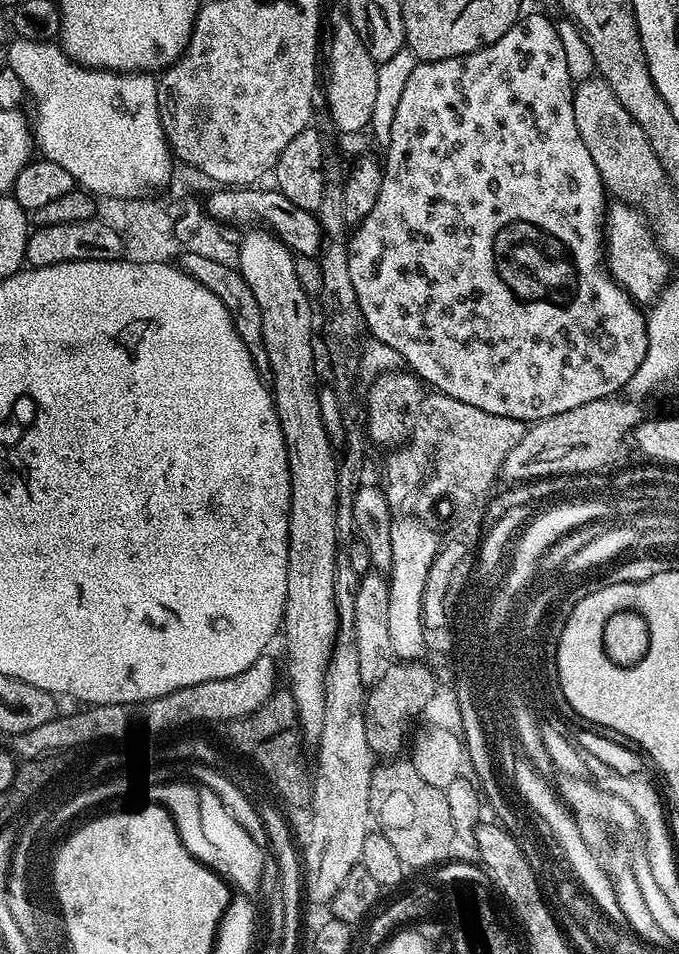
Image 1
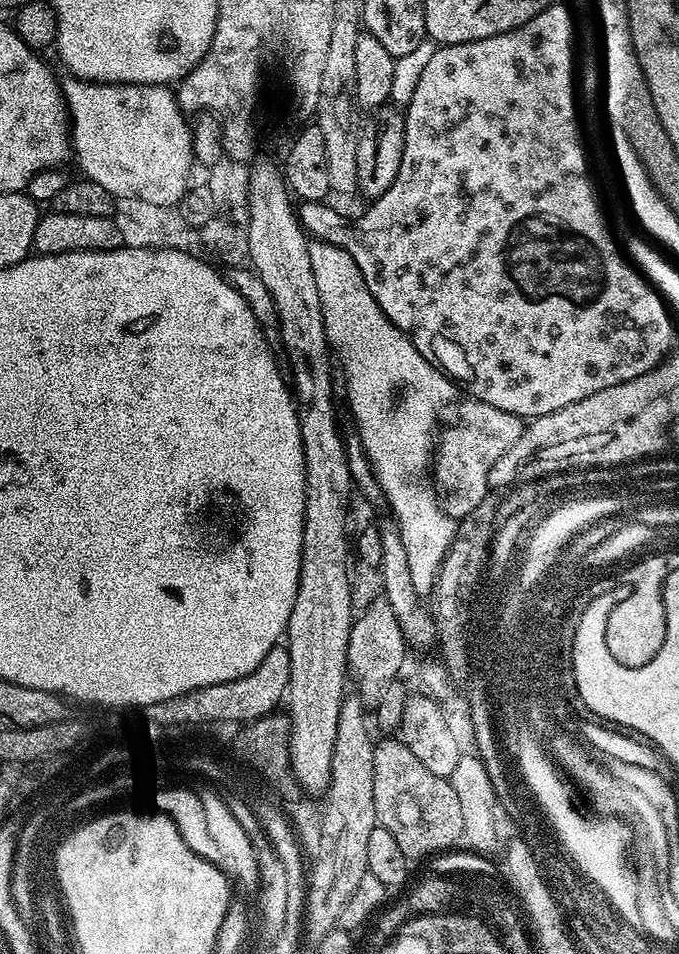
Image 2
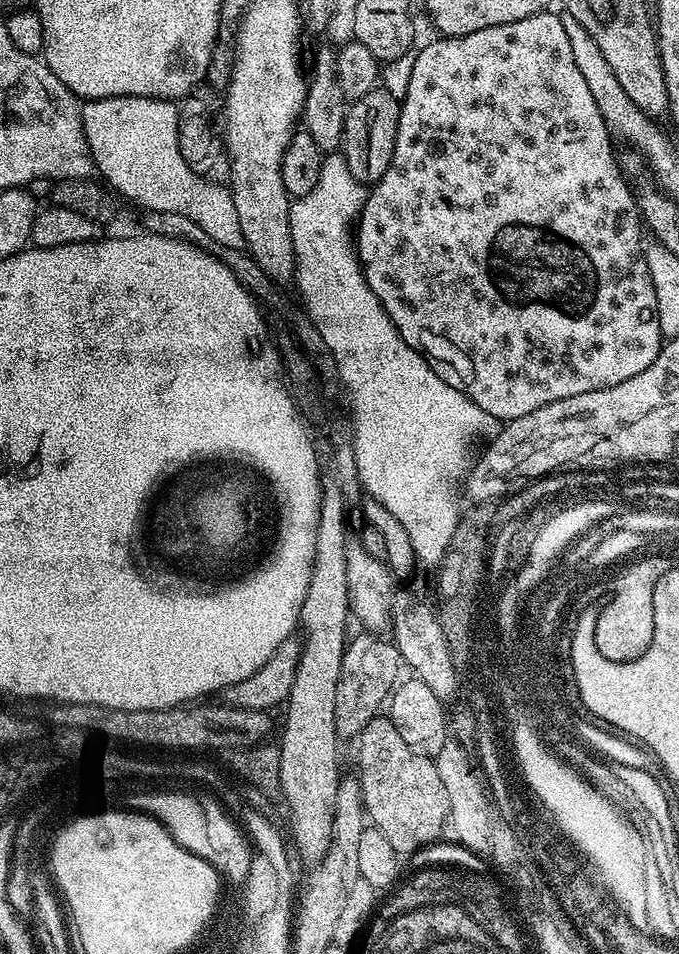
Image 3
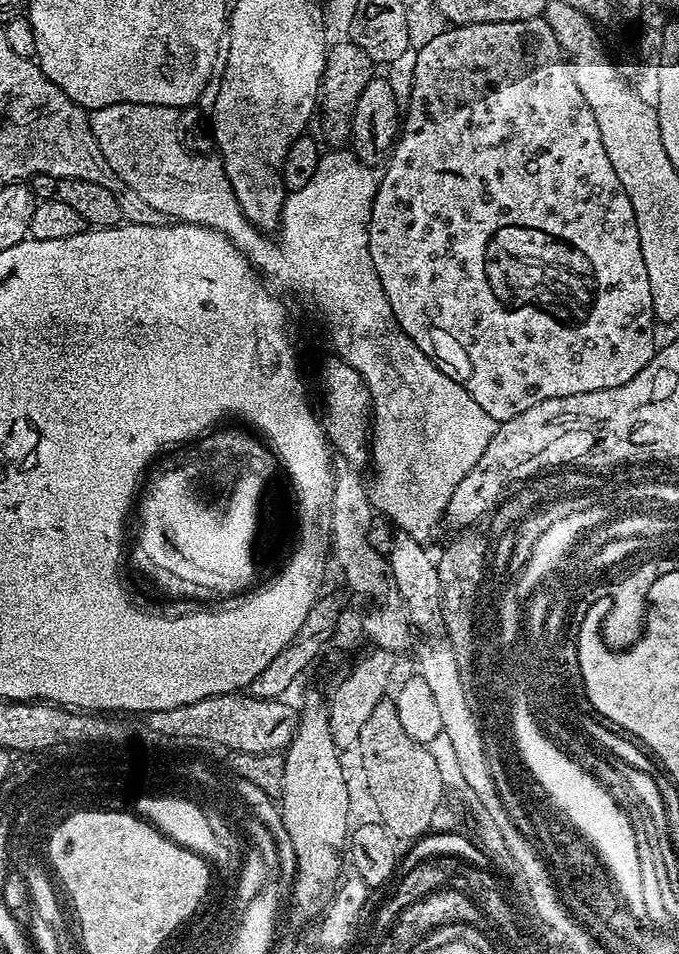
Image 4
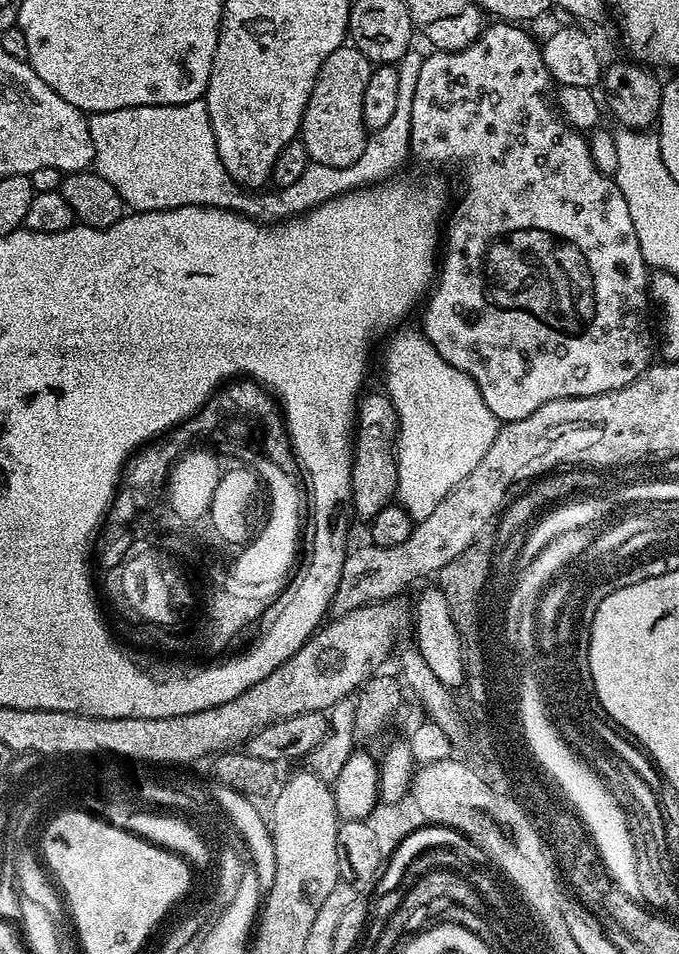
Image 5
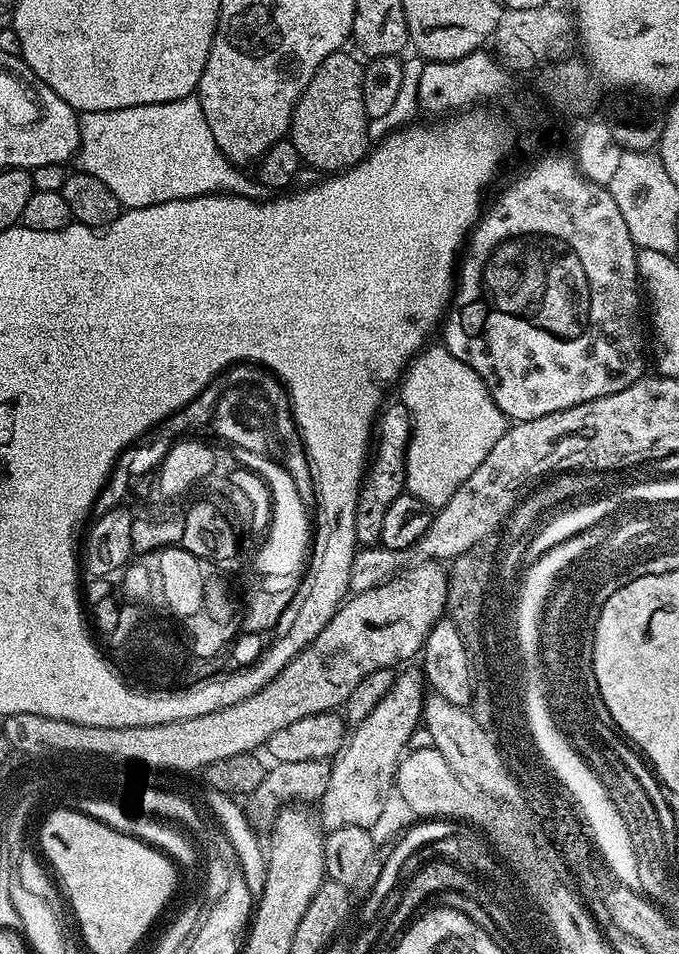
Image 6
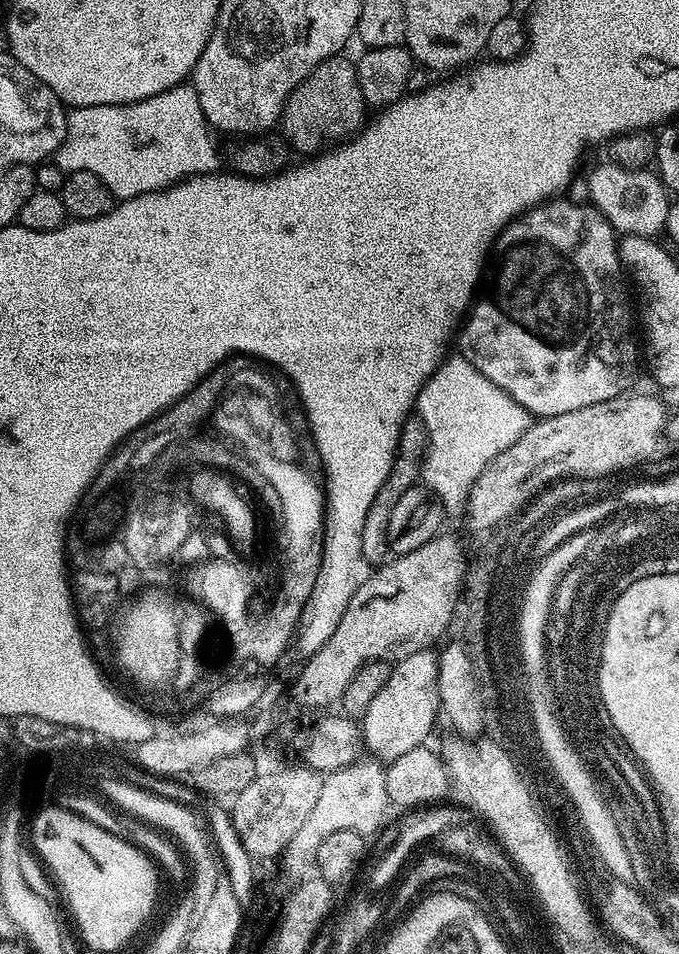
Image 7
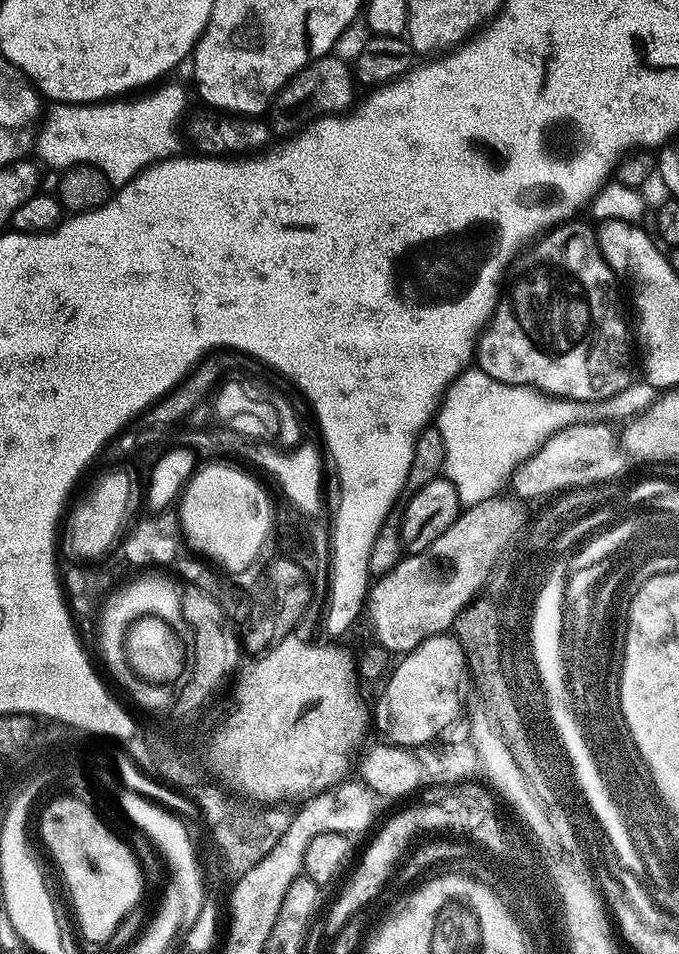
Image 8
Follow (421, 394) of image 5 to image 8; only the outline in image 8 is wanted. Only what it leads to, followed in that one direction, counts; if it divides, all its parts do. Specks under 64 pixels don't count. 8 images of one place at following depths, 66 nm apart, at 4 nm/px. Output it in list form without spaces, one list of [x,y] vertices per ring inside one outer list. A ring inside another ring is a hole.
[[[469,367],[445,389],[434,416],[435,427],[440,429],[444,443],[443,479],[455,486],[464,508],[473,508],[483,500],[490,500],[514,469],[531,456],[541,442],[568,423],[581,421],[586,414],[584,408],[585,405],[579,400],[547,398],[534,388],[525,388],[522,384],[503,384],[481,372],[479,367]]]

